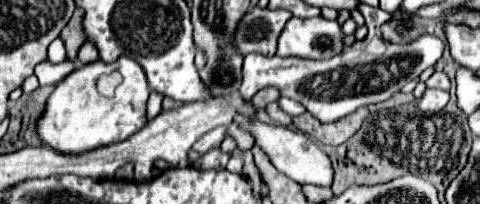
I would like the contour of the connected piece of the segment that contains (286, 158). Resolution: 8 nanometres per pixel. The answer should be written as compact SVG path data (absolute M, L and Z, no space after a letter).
M236 116L234 122L252 132L252 136L256 138L256 146L260 146L270 156L272 164L282 174L286 174L290 180L294 180L298 184L332 186L332 178L334 178L332 162L330 162L330 158L306 134L302 134L298 130L292 130L292 128L284 128L284 126L262 124L258 120L250 120L250 118L244 118L244 116Z

